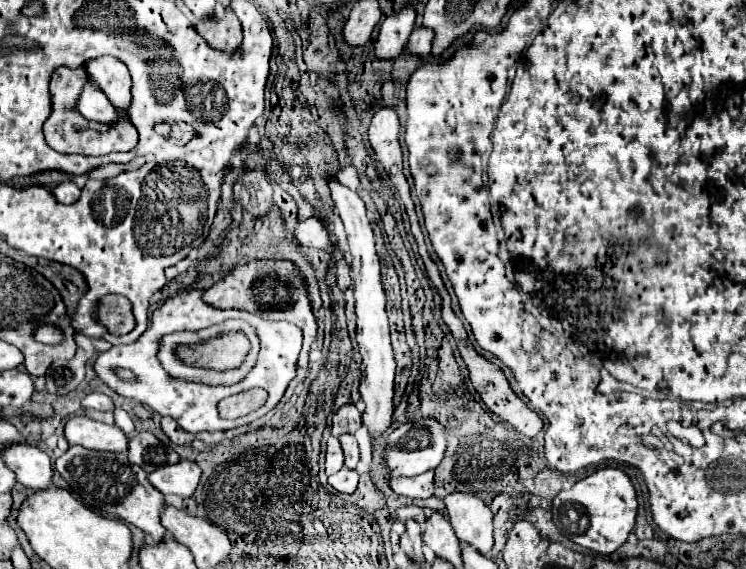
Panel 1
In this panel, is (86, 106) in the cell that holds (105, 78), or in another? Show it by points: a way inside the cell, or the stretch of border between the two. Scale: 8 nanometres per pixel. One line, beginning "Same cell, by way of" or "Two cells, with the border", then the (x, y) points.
Two cells, with the border (89, 77), (101, 88), (106, 98), (110, 100), (110, 104), (124, 114)

